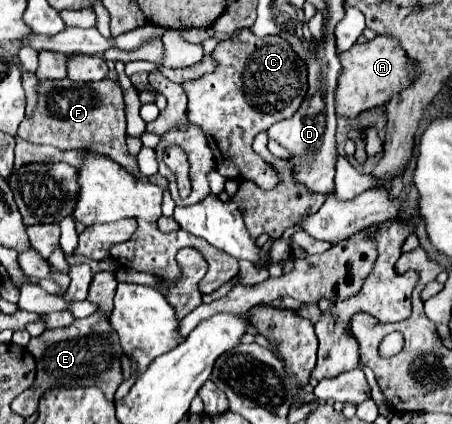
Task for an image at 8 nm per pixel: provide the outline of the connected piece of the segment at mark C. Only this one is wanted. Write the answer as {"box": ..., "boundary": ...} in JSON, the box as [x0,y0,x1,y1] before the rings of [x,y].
{"box":[182,29,308,189],"boundary":[[[244,29],[238,37],[224,39],[216,47],[214,57],[218,61],[218,67],[214,73],[208,73],[200,79],[182,83],[182,87],[188,95],[188,119],[202,127],[202,131],[210,143],[210,149],[214,151],[214,161],[216,161],[218,173],[222,177],[236,179],[236,181],[252,181],[258,187],[272,189],[280,183],[278,173],[270,163],[266,163],[260,155],[256,155],[252,151],[252,141],[260,131],[270,129],[274,123],[288,119],[298,111],[298,107],[306,95],[306,89],[308,89],[304,61],[300,61],[296,57],[296,53],[288,47],[288,43],[284,43],[284,39],[280,39],[280,37],[256,39],[248,29]]]}

